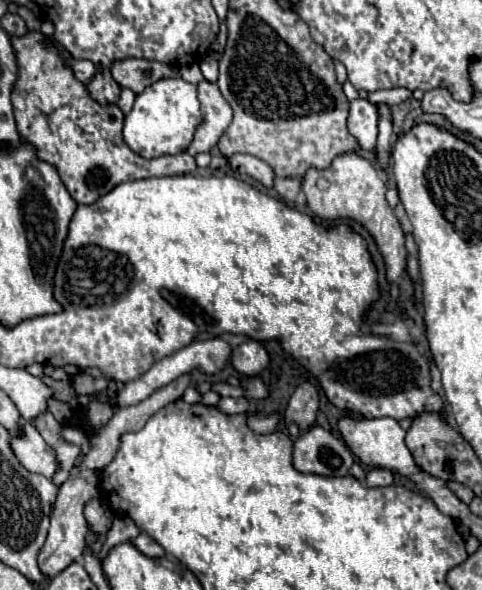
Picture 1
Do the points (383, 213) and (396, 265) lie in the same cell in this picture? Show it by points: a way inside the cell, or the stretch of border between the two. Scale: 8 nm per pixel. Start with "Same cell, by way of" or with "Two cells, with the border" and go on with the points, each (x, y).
Same cell, by way of (395, 241)

